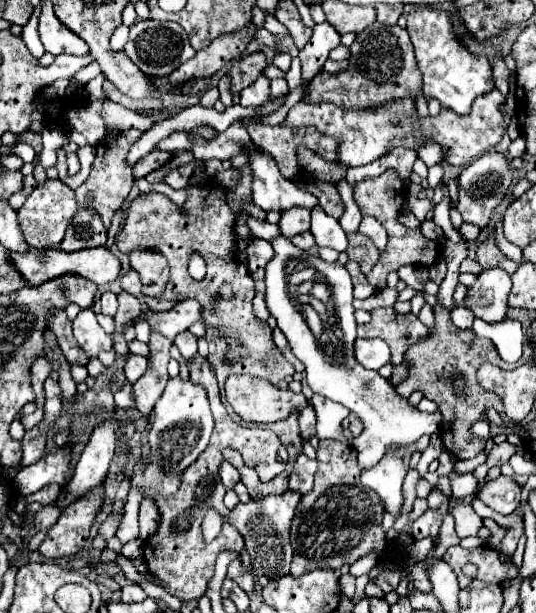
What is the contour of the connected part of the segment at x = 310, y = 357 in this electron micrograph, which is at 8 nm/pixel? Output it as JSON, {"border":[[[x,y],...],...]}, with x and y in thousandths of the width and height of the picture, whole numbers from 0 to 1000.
{"border":[[[528,383],[517,387],[506,400],[513,406],[513,419],[494,436],[502,511],[513,514],[517,533],[532,543],[547,579],[569,595],[569,618],[573,618],[576,631],[584,635],[584,641],[595,641],[618,654],[644,661],[655,674],[662,674],[674,684],[677,703],[659,719],[659,729],[666,732],[670,762],[692,765],[737,729],[759,732],[789,706],[819,700],[819,690],[826,687],[823,670],[793,674],[793,670],[782,670],[778,664],[771,664],[763,657],[763,651],[748,648],[737,638],[737,631],[722,618],[715,618],[703,605],[692,605],[692,602],[681,602],[677,595],[670,595],[670,589],[662,586],[659,566],[629,566],[621,573],[621,579],[610,579],[595,566],[580,537],[573,533],[562,507],[547,498],[547,465],[554,465],[554,458],[569,458],[569,449],[565,449],[569,442],[584,442],[584,452],[576,452],[576,455],[599,458],[614,468],[621,494],[625,494],[625,507],[632,511],[632,537],[640,540],[640,556],[632,556],[629,563],[659,563],[666,553],[666,527],[662,527],[662,514],[659,514],[662,504],[655,498],[659,465],[655,465],[655,452],[651,452],[647,439],[640,432],[629,432],[629,429],[606,429],[591,416],[584,416],[580,409],[565,409],[558,403],[547,403],[547,396],[535,393]]]}

